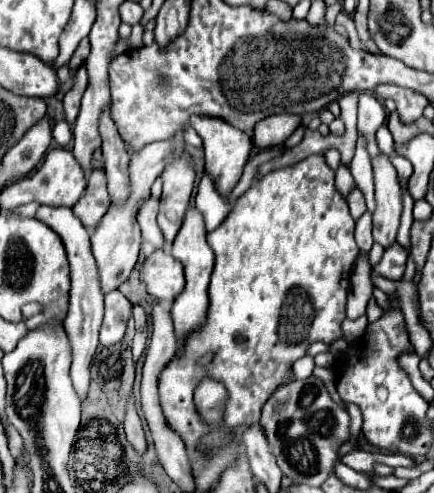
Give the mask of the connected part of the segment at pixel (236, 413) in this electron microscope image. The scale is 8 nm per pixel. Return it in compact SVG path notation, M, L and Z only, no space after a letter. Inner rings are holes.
M310 155L294 165L288 165L288 167L282 167L282 169L276 169L276 171L270 171L266 173L266 177L260 177L260 179L254 179L252 187L242 193L234 205L232 205L232 211L228 213L228 217L220 223L220 227L216 227L214 231L208 233L208 245L212 247L216 259L214 259L214 271L212 271L212 279L210 279L210 313L208 313L208 319L206 323L202 325L202 331L194 331L182 345L182 349L176 353L174 361L170 367L164 369L162 373L162 381L160 381L160 401L162 401L162 409L166 413L166 421L170 423L170 427L174 431L178 431L178 435L184 439L186 443L186 449L188 451L194 451L196 443L198 443L198 437L202 437L202 433L206 433L206 427L202 425L198 413L196 413L196 407L194 407L194 401L192 401L192 393L194 393L194 387L198 385L198 381L206 375L214 377L216 381L222 381L228 389L228 403L226 403L226 417L224 417L224 425L226 427L238 427L238 425L252 425L252 423L258 423L260 421L260 413L262 413L262 405L270 399L270 395L274 393L274 389L286 381L292 381L292 363L296 359L300 359L308 345L314 343L314 341L322 341L322 343L332 343L336 339L342 337L342 329L340 329L340 323L346 319L346 297L348 297L348 291L350 291L350 275L352 275L352 267L354 267L354 261L358 257L358 245L354 241L354 219L350 215L350 209L346 205L346 199L342 197L342 193L336 189L334 185L334 169L330 169L324 161L324 155ZM208 351L214 351L214 361L204 369L204 367L198 367L196 365L196 359L202 357L204 353Z

